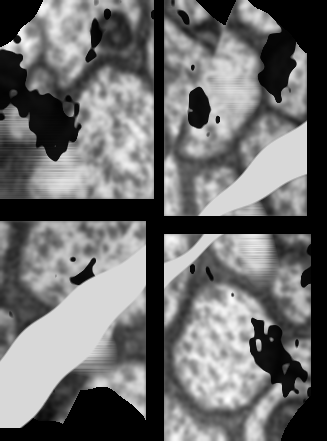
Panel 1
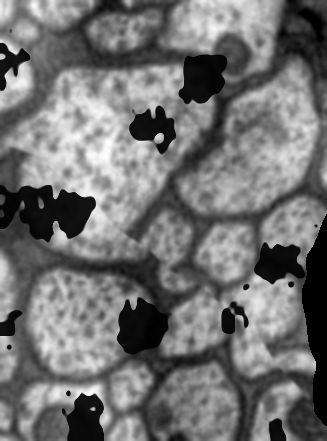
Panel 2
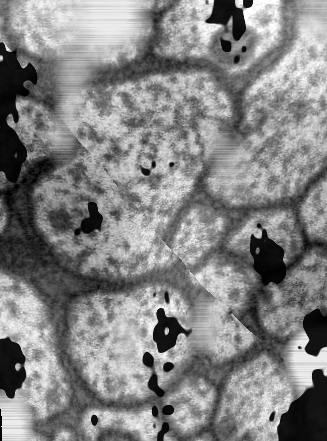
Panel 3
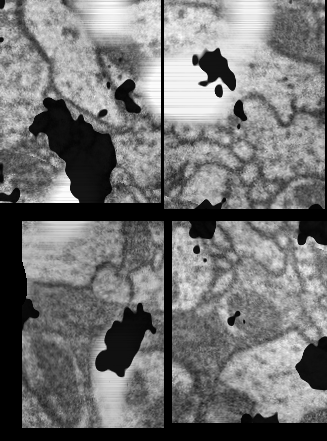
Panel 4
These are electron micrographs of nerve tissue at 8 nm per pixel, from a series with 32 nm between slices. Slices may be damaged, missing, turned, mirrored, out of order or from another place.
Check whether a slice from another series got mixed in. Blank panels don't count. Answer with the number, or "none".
4

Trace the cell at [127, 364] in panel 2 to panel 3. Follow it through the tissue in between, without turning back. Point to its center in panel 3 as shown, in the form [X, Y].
[191, 403]

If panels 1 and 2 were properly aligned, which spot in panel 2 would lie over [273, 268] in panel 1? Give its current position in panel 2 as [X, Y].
[193, 292]

